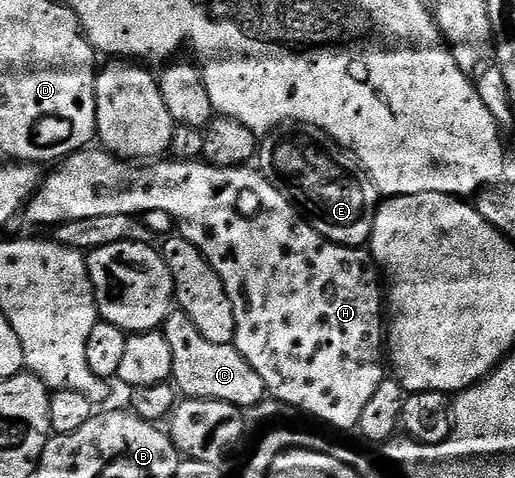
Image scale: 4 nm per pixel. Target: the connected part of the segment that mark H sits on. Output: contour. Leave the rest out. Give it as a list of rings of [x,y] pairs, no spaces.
[[[89,147],[79,149],[77,153],[71,153],[55,166],[52,174],[45,176],[28,199],[26,214],[32,225],[49,225],[55,227],[73,221],[74,219],[92,219],[94,215],[126,215],[136,217],[150,211],[166,211],[174,222],[179,236],[185,237],[214,267],[216,274],[222,279],[226,287],[226,295],[230,295],[230,303],[234,307],[234,323],[236,324],[235,346],[238,352],[262,375],[262,383],[269,394],[272,393],[284,405],[293,405],[336,429],[355,430],[360,423],[362,410],[367,401],[378,391],[380,384],[386,380],[386,297],[382,292],[382,274],[372,259],[372,254],[367,248],[354,245],[339,245],[330,239],[323,237],[309,221],[305,221],[303,215],[294,209],[292,205],[279,193],[276,188],[266,180],[264,174],[252,167],[239,165],[238,167],[218,167],[210,165],[201,159],[198,161],[177,161],[175,159],[152,159],[147,163],[137,163],[123,157],[115,157],[103,147]]]

